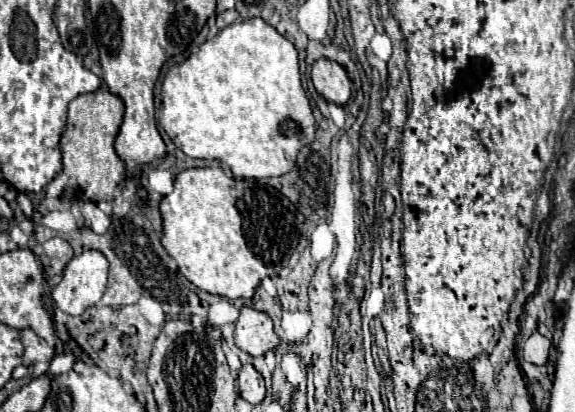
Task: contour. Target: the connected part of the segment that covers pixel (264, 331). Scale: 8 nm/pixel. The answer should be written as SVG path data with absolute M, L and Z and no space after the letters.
M243 306L239 320L235 322L235 344L257 358L275 350L279 336L273 332L273 322L265 312Z

